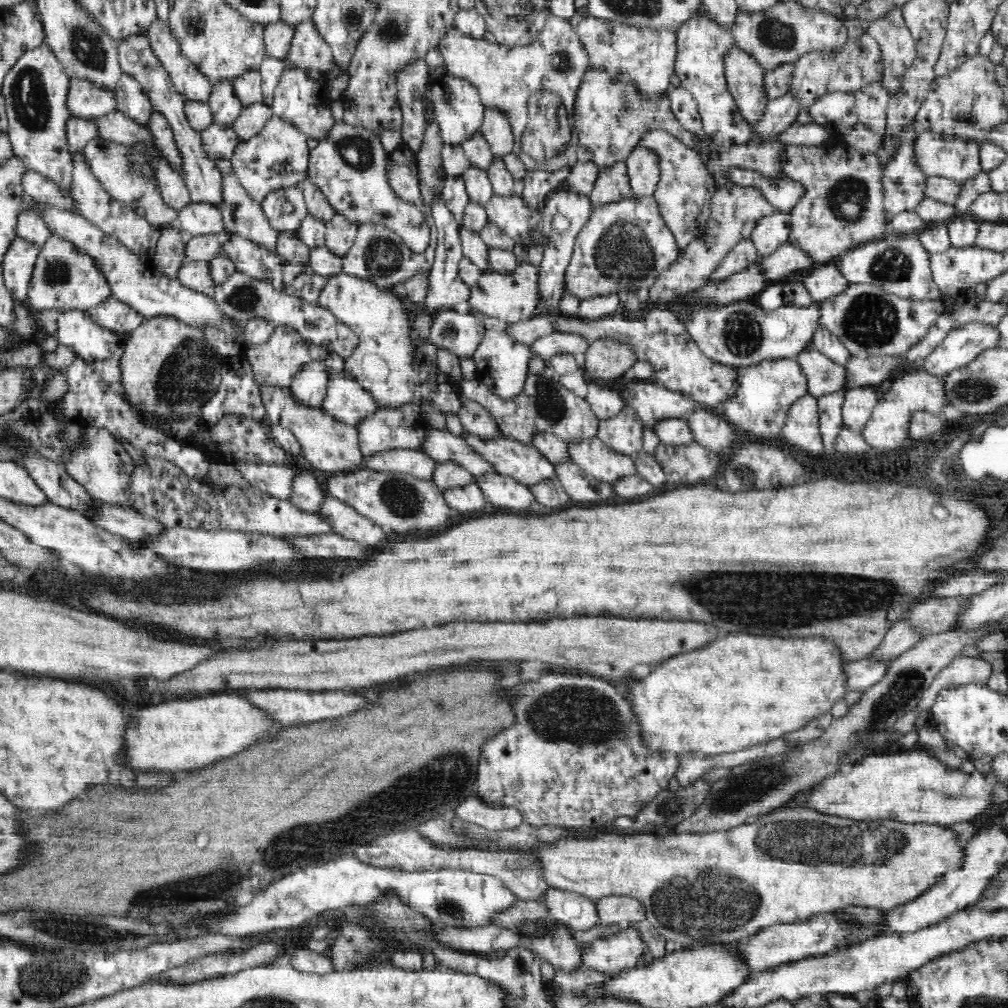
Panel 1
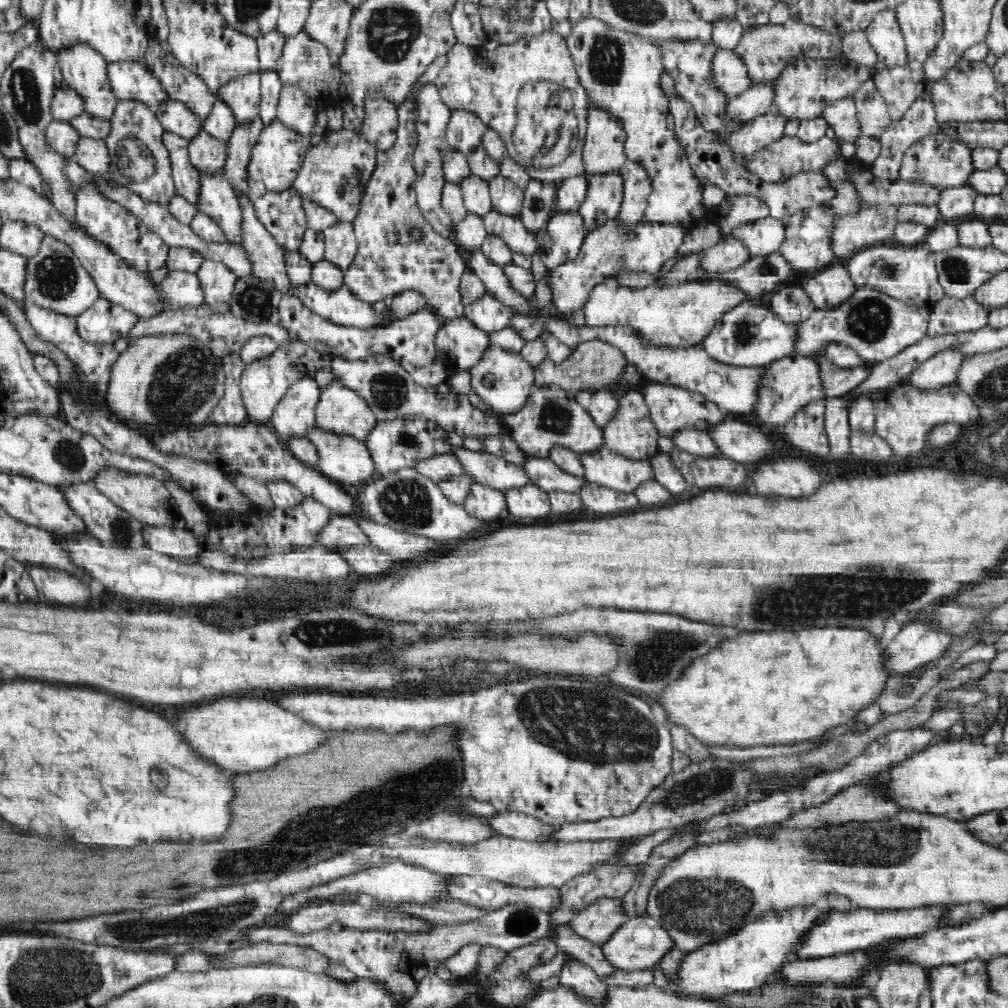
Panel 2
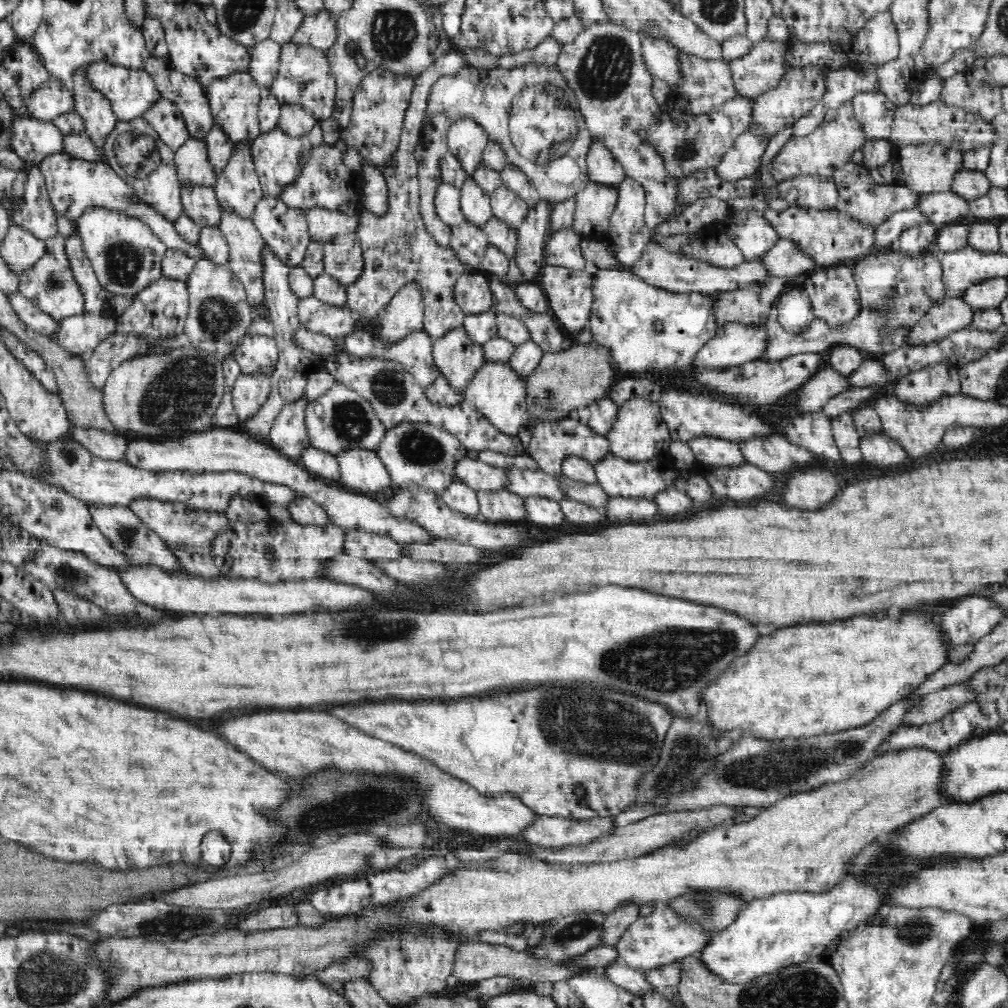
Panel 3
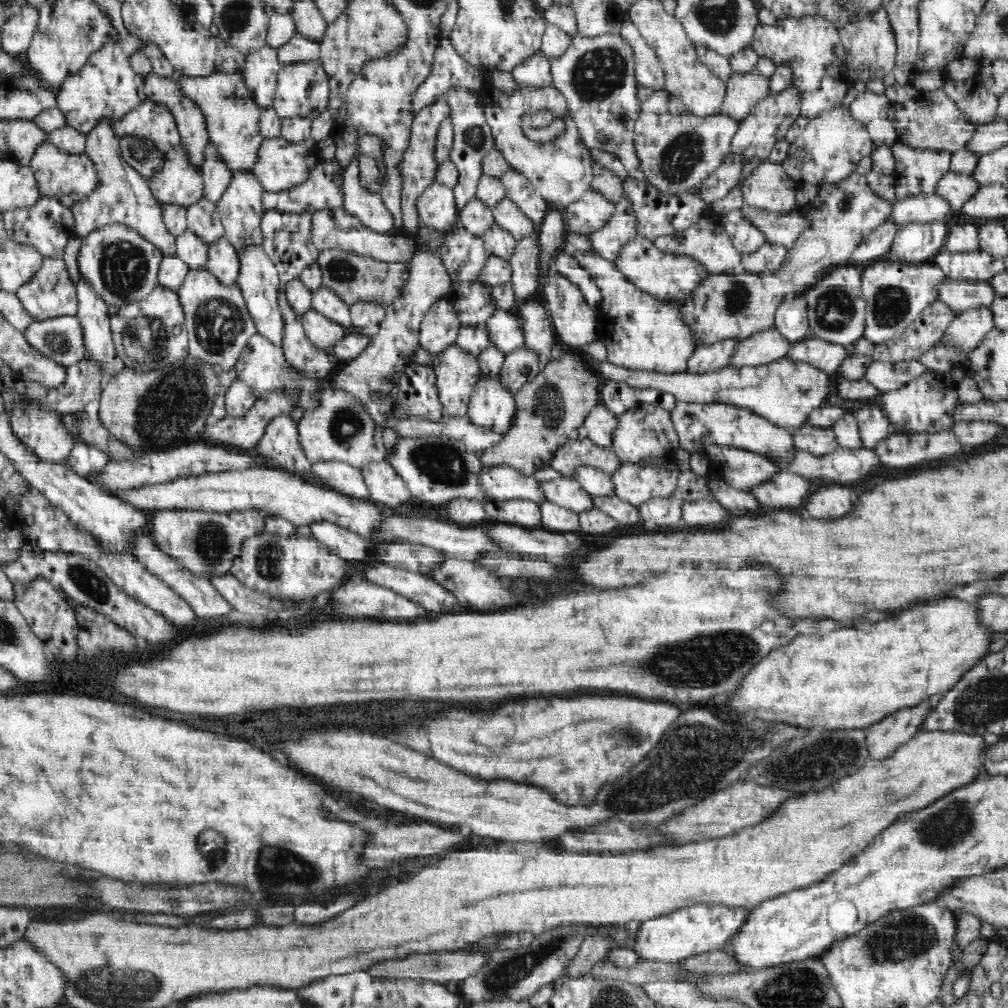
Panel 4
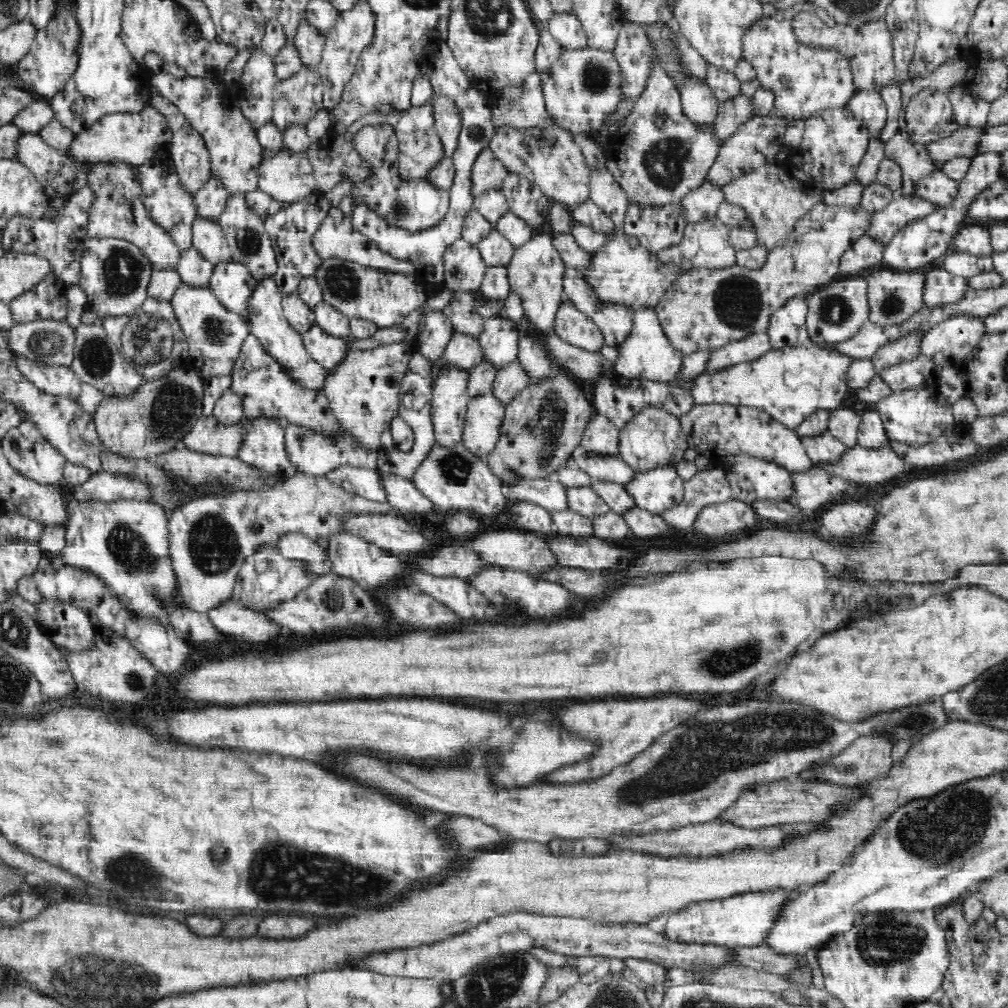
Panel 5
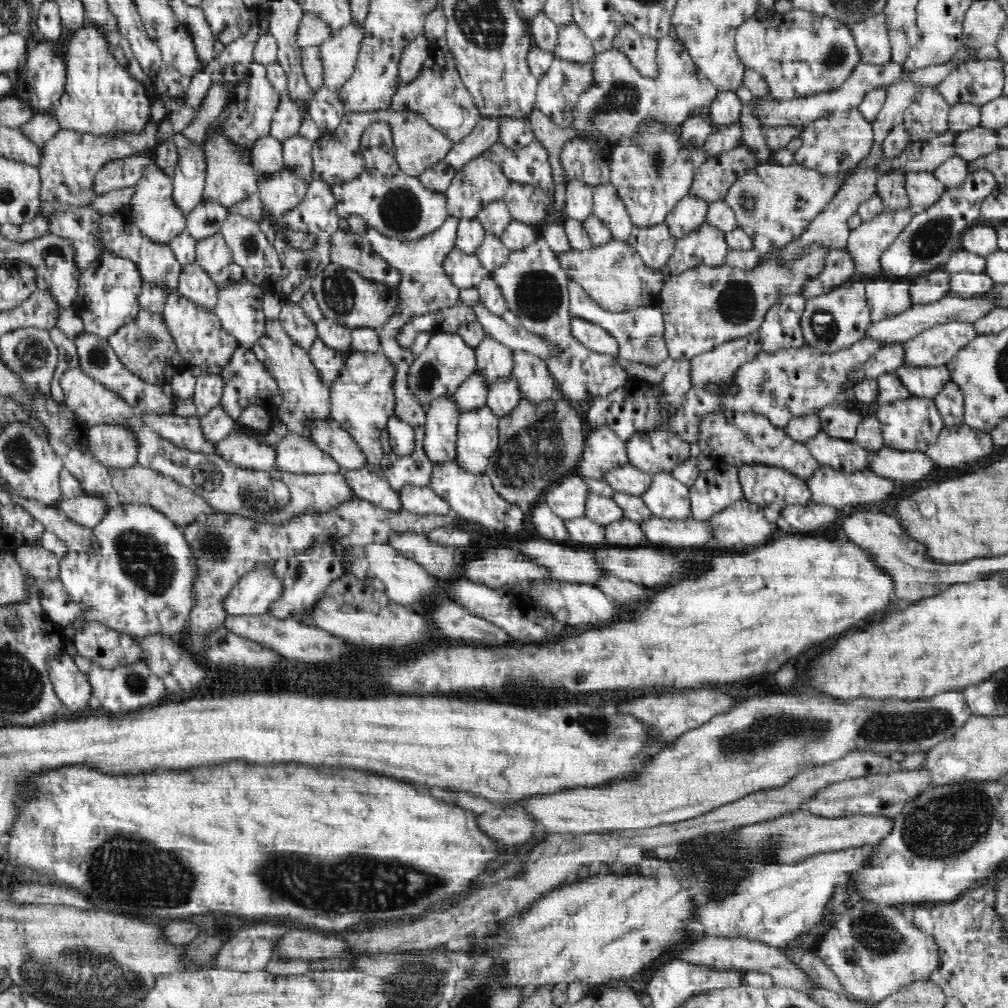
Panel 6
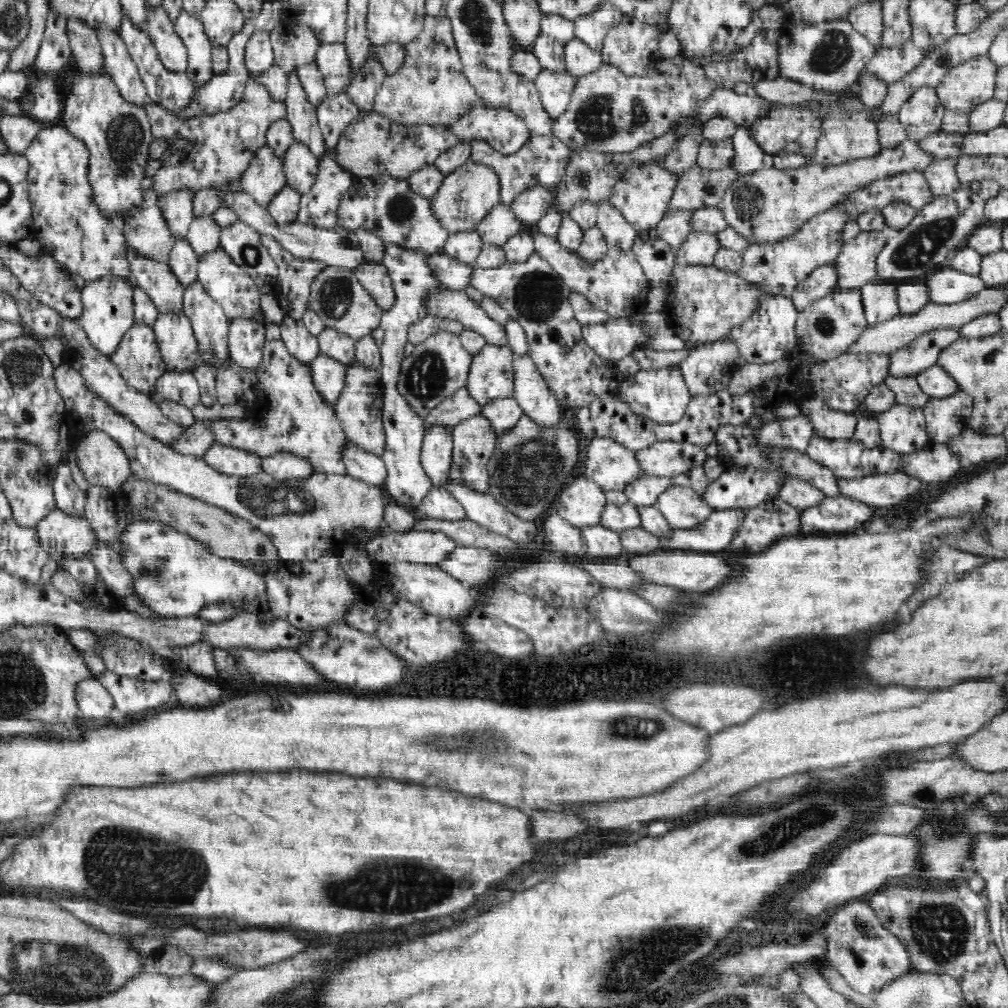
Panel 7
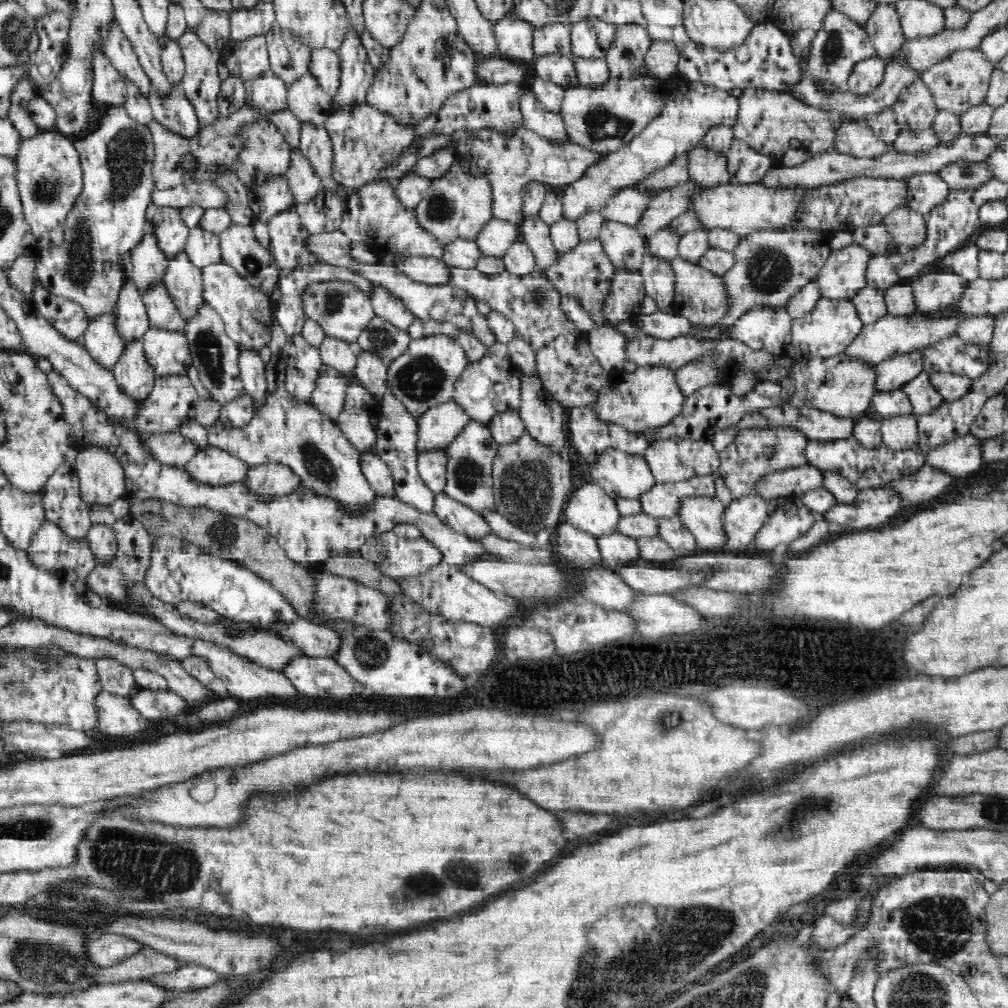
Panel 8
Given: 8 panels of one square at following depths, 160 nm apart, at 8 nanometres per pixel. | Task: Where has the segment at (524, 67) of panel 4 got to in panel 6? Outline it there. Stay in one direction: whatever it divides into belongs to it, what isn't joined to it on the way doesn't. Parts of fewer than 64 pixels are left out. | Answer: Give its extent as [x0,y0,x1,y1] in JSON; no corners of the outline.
[442,117,497,169]

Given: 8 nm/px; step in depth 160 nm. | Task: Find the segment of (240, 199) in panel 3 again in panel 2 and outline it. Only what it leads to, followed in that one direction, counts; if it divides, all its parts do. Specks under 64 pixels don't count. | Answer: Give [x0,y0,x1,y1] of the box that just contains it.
[221,118,262,201]

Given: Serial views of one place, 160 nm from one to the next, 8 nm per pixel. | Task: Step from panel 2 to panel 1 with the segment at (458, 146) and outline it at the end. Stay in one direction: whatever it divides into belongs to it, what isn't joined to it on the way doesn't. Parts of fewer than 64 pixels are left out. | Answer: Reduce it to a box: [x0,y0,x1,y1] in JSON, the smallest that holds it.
[429,66,484,145]

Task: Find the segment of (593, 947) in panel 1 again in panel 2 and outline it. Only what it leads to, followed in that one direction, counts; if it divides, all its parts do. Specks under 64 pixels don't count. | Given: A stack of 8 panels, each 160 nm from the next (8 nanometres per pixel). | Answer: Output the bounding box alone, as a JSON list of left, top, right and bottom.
[601,914,676,970]

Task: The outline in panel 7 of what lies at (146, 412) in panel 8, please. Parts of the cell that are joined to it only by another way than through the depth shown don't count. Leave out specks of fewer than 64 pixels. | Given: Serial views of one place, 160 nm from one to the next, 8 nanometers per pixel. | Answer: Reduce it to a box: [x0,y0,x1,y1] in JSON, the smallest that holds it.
[150,372,201,411]

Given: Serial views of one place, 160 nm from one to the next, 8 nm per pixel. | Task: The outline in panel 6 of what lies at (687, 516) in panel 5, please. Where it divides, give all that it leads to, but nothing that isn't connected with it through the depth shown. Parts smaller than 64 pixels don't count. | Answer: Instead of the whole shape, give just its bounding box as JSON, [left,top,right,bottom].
[690,461,744,520]

